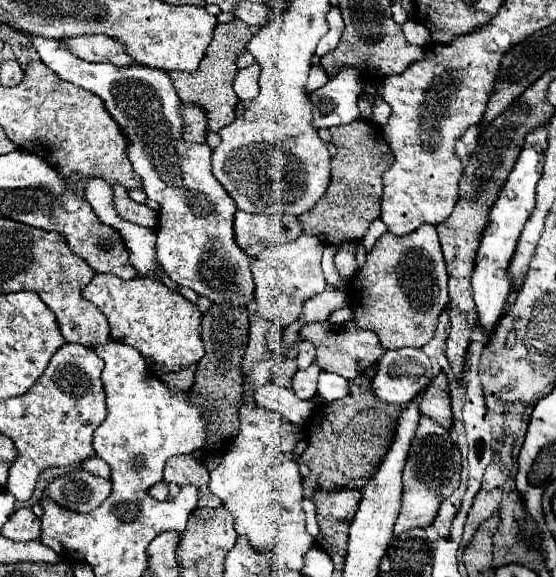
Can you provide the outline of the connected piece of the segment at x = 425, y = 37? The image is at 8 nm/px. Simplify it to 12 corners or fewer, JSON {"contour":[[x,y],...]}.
{"contour":[[420,22],[402,24],[410,44],[428,46],[430,32]]}

